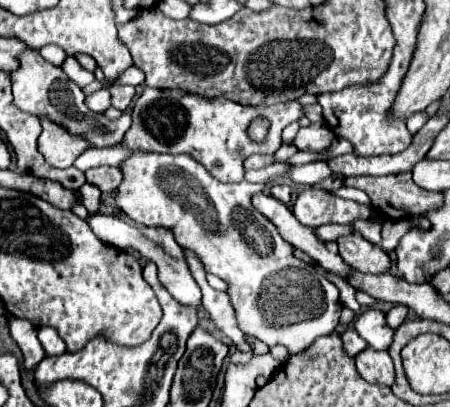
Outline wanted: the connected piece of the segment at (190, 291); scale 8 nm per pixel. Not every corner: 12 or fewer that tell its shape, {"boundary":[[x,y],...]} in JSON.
{"boundary":[[91,213],[87,225],[111,247],[133,247],[157,265],[159,281],[183,307],[201,289],[181,245],[163,227]]}

